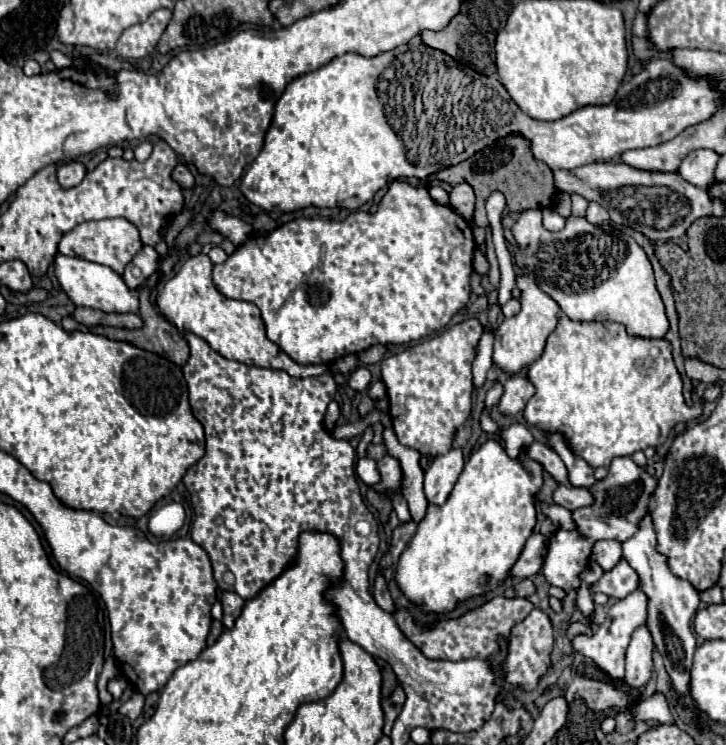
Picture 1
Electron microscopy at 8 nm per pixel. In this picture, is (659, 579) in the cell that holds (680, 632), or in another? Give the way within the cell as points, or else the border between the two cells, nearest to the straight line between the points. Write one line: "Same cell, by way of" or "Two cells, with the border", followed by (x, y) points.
Same cell, by way of (673, 623)

